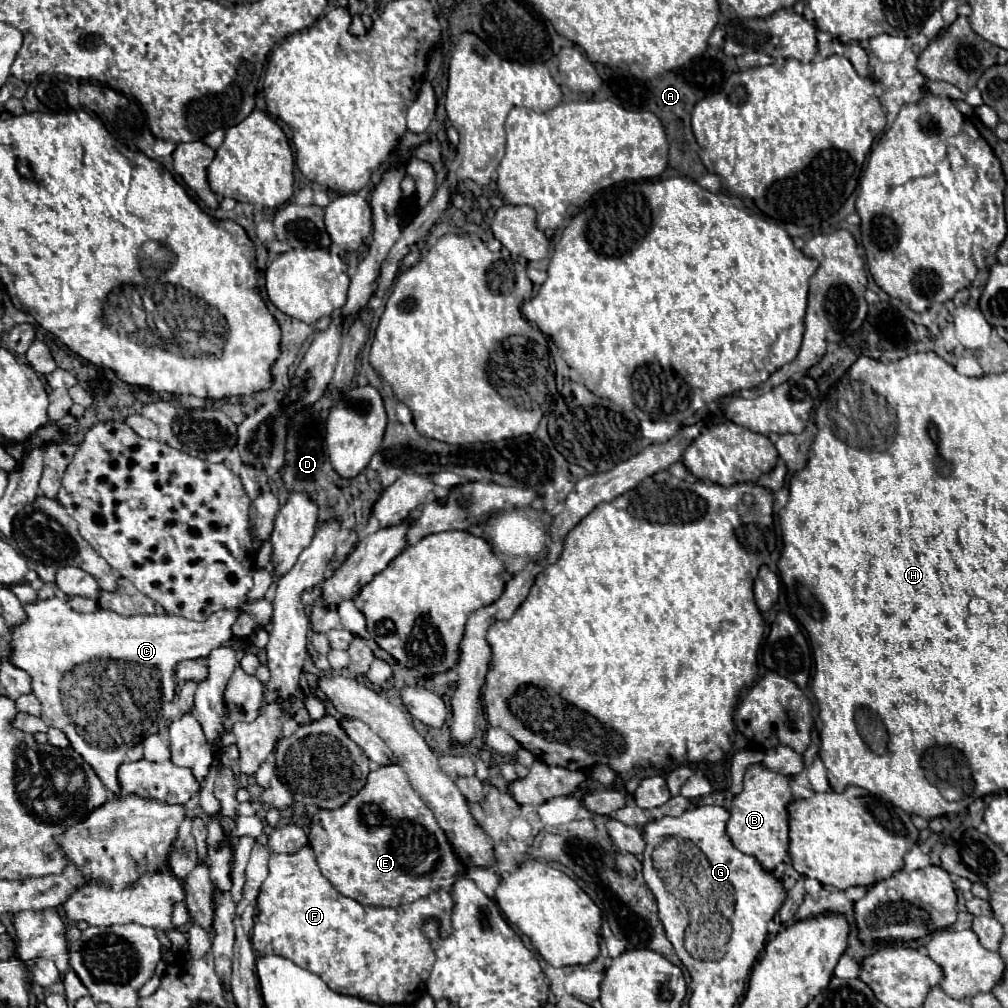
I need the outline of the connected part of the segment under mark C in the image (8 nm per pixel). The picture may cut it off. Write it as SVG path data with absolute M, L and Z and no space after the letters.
M52 597L52 599L46 599L46 601L32 601L32 603L26 603L24 605L24 611L26 611L26 621L18 623L16 627L12 627L10 631L10 641L12 641L12 651L10 651L10 659L12 663L18 667L18 669L24 669L30 677L32 677L32 693L36 695L36 699L40 701L42 705L42 719L48 727L56 727L60 729L66 739L70 741L72 749L78 751L78 755L82 755L86 759L86 763L90 763L90 767L94 767L94 773L102 779L102 783L110 789L110 793L114 795L122 795L120 793L120 787L118 787L118 777L116 777L116 771L118 767L124 763L124 757L126 757L126 751L138 743L142 743L148 735L152 733L158 733L160 731L160 723L162 723L162 703L164 701L172 701L174 699L174 693L176 693L176 665L184 659L200 659L200 657L206 657L214 647L220 647L220 645L232 645L232 647L242 647L242 643L238 643L238 639L234 639L230 627L234 625L234 619L238 615L238 611L216 611L214 615L210 615L206 621L202 623L196 623L192 619L184 619L180 615L170 615L170 613L162 613L162 615L132 615L132 617L122 617L114 611L106 611L106 609L98 609L94 613L78 613L74 611L64 599L58 599L58 597Z

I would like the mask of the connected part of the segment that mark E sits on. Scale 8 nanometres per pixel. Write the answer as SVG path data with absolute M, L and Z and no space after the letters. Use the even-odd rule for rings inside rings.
M398 763L380 765L376 771L370 771L364 789L346 805L332 811L320 809L310 823L308 845L316 851L320 869L326 873L326 879L338 893L372 907L398 907L402 903L412 903L420 897L426 897L438 889L452 889L452 883L458 873L458 857L454 855L452 843L438 827L434 813L410 787L406 773ZM364 803L378 803L380 821L378 825L374 825L374 829L362 821L360 805Z

